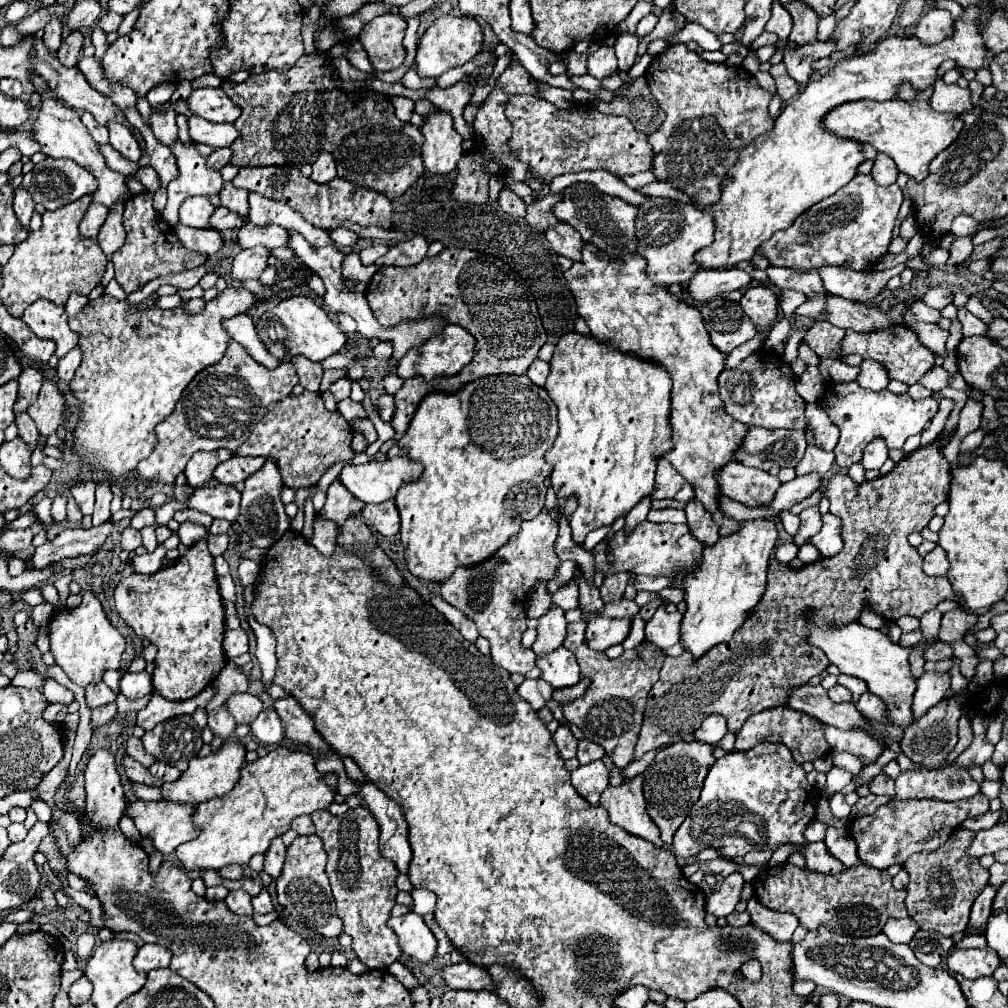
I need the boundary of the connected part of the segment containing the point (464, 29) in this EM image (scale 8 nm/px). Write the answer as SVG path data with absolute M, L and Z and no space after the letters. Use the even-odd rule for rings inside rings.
M445 15L437 19L437 23L433 23L421 37L421 45L417 47L417 57L415 57L417 73L423 79L427 77L439 79L445 71L473 61L481 51L483 51L483 29L477 23L477 19Z

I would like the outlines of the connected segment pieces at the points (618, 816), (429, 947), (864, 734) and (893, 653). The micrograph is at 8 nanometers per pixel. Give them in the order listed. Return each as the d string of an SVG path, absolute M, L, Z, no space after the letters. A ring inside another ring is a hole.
M637 775L631 781L625 781L621 787L607 787L601 793L603 809L609 813L609 821L627 833L641 837L655 847L663 847L663 841L659 837L657 825L653 825L651 817L645 809L645 797L641 787L641 775Z
M407 913L401 917L391 917L387 925L397 933L399 947L405 955L421 963L429 963L435 957L437 939L431 933L431 929L425 925L423 917L415 913Z
M825 725L825 735L827 735L827 741L833 751L847 751L847 753L859 757L865 765L873 763L883 753L883 745L877 743L875 735L869 731L863 731L863 729L843 731L843 729Z
M809 623L809 629L811 629L809 643L823 649L825 655L829 657L829 661L833 665L837 665L841 673L863 679L867 683L869 691L873 695L877 695L879 699L883 699L889 723L893 723L895 727L901 727L901 729L907 729L913 723L911 705L913 705L913 693L917 689L917 683L909 669L909 653L919 649L920 643L912 648L901 649L897 643L889 641L889 637L885 633L867 629L861 623L851 623L851 625L845 625L843 629L815 627L813 623Z

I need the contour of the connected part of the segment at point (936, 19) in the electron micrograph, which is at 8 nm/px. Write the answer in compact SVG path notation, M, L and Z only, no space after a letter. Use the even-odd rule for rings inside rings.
M929 9L915 27L915 37L921 39L921 43L939 43L953 31L953 19L949 11L943 9Z

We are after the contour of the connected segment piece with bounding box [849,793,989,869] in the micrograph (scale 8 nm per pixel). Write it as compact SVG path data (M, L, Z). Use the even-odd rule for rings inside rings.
M977 793L973 799L961 799L961 803L945 803L937 799L909 799L909 801L889 801L873 815L863 815L851 821L851 837L857 843L857 855L863 863L875 869L887 869L895 863L903 865L913 853L939 849L949 835L963 825L969 817L979 817L989 811L989 799Z

